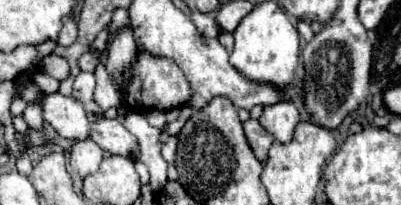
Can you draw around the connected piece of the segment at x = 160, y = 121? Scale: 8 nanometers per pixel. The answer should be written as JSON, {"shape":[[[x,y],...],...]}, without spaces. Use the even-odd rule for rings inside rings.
{"shape":[[[148,111],[148,113],[146,113],[146,119],[148,119],[148,123],[150,123],[152,127],[156,127],[156,129],[166,131],[166,127],[168,127],[166,115],[164,115],[162,111]]]}

